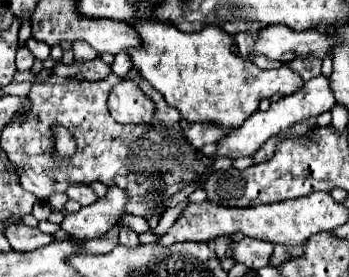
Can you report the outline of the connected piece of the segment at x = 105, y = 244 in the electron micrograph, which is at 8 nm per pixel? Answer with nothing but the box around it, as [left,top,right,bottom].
[82,225,118,253]

